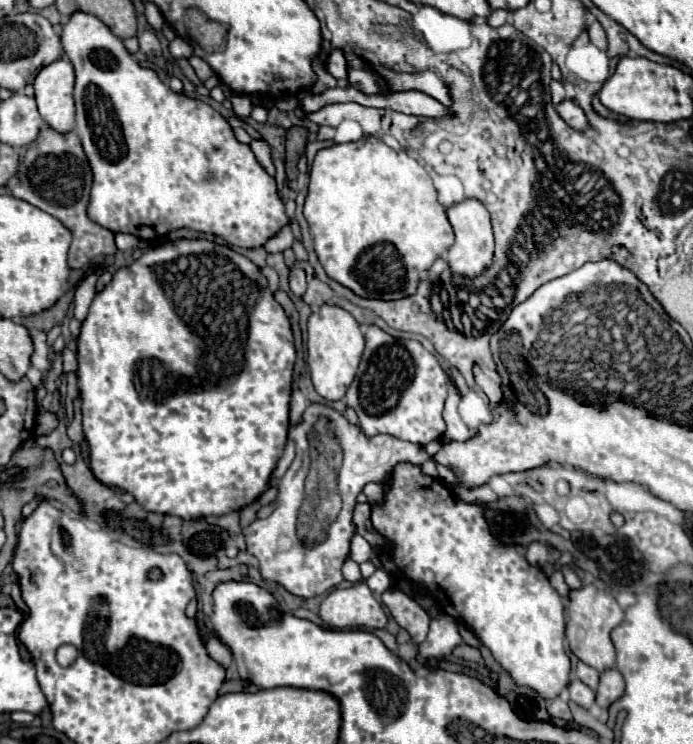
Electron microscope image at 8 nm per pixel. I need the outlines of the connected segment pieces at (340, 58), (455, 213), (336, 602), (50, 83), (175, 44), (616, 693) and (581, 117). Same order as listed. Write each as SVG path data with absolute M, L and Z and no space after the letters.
M331 50L327 60L325 60L325 68L327 71L337 79L339 74L347 77L347 61L341 50Z
M467 198L467 200L461 200L453 206L449 206L447 216L455 230L455 242L447 252L447 264L453 272L473 278L473 276L481 274L491 264L491 258L493 258L493 232L491 232L489 212L479 200Z
M365 582L351 588L333 590L319 608L321 620L329 628L385 628L387 616Z
M59 58L39 70L33 86L39 114L57 132L71 132L75 128L73 104L75 74L71 62Z
M175 38L171 44L169 44L169 50L171 50L171 54L173 54L173 58L191 58L193 56L193 46L187 42L187 40L183 40L183 38Z
M611 668L607 672L601 674L601 680L599 680L599 688L597 688L597 706L601 708L609 708L609 704L613 704L617 698L621 698L625 690L625 680L621 676L621 672L617 668Z
M571 100L561 102L561 104L557 106L557 112L559 112L559 116L561 116L573 130L585 132L585 130L589 128L589 122L587 122L585 112L583 112L577 104L573 104Z

